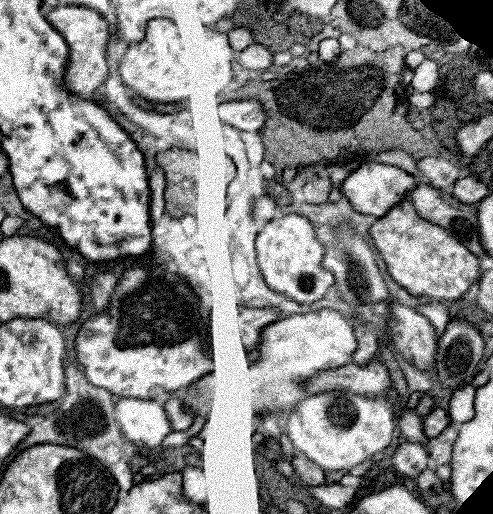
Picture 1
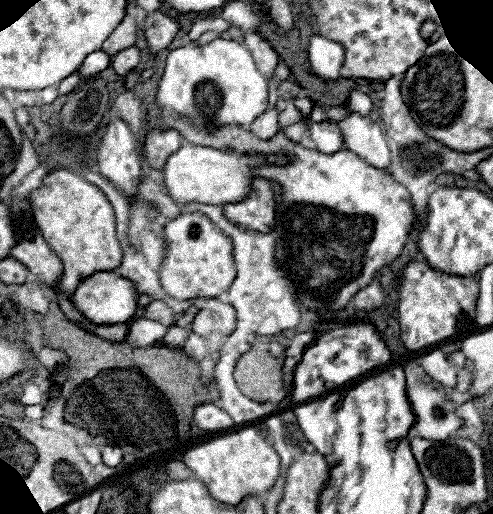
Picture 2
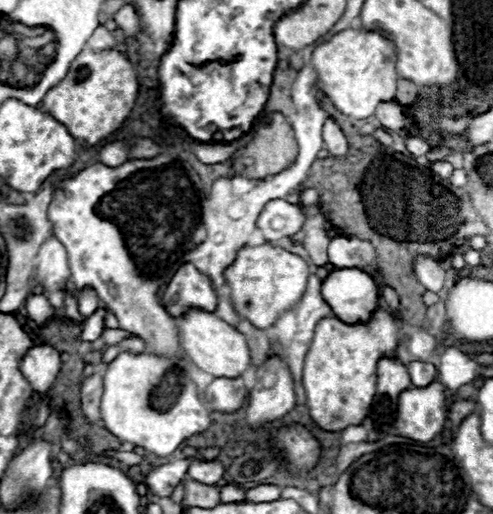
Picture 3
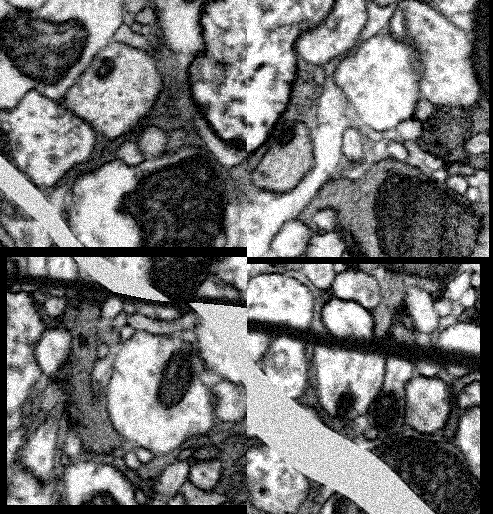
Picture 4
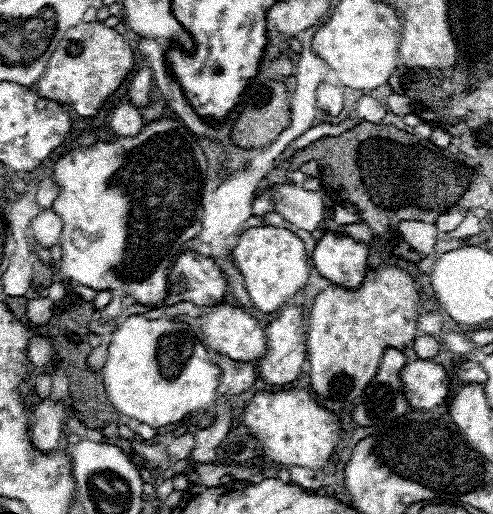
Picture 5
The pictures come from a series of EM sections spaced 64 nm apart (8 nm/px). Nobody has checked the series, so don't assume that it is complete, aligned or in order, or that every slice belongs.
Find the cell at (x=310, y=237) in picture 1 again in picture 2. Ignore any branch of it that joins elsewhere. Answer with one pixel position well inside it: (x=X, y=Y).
(x=197, y=263)

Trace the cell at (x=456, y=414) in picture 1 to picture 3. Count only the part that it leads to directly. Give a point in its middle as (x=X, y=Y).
(x=229, y=493)

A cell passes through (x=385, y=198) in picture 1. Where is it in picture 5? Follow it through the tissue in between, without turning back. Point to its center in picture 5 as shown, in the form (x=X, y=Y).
(x=341, y=259)

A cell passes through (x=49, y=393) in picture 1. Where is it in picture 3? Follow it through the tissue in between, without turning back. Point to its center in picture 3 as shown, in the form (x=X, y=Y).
(x=25, y=144)

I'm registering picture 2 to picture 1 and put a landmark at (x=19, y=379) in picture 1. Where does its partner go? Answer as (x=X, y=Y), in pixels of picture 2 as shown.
(x=470, y=217)

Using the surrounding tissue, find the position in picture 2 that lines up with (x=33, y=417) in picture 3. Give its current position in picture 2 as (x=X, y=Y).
(x=301, y=10)

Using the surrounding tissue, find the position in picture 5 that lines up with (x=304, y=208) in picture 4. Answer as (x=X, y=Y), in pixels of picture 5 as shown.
(x=284, y=165)

